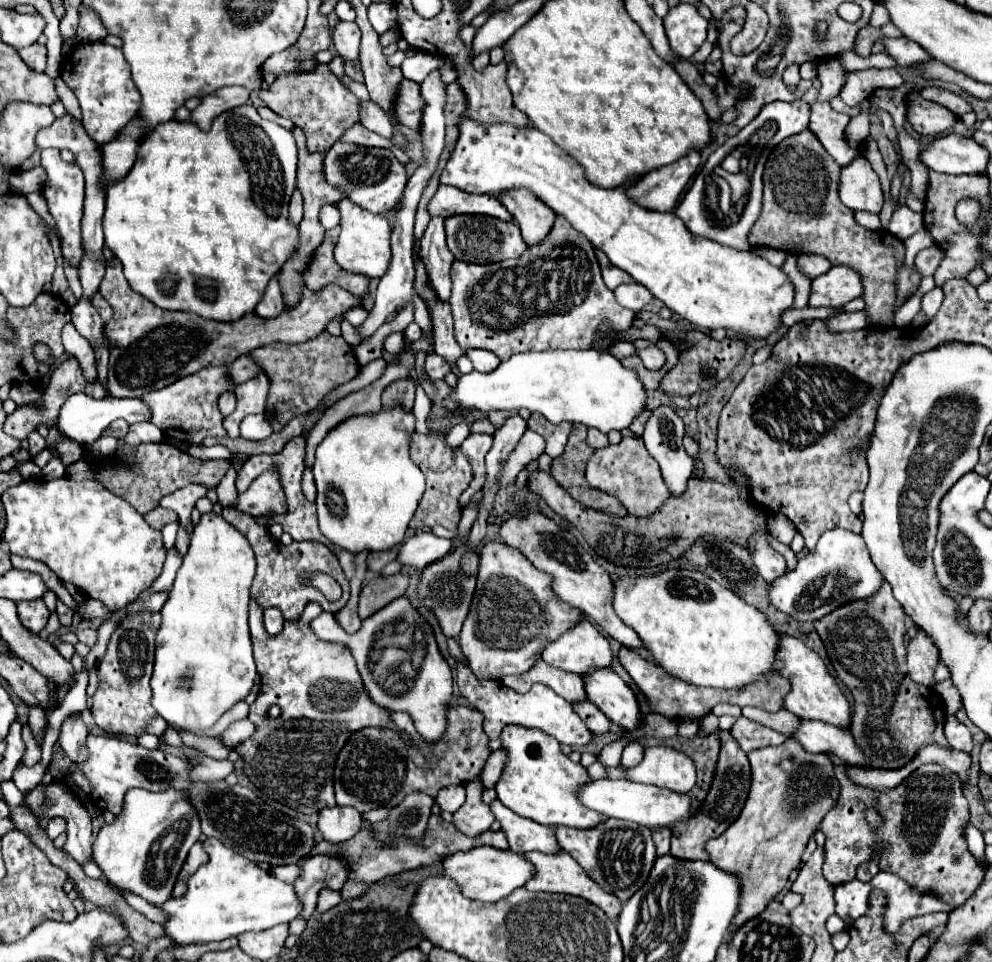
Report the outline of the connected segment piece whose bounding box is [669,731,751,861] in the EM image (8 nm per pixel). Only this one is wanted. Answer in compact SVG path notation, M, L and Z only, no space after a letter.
M719 731L721 737L721 751L719 751L719 761L717 761L717 769L715 769L715 777L711 783L711 789L705 797L705 801L701 803L701 807L697 809L695 815L689 817L689 821L677 821L671 831L671 855L679 857L679 859L701 859L707 861L709 853L705 851L705 843L717 835L721 835L741 813L749 789L751 789L751 765L749 759L745 755L745 751L737 745L735 737L731 735L731 731Z

